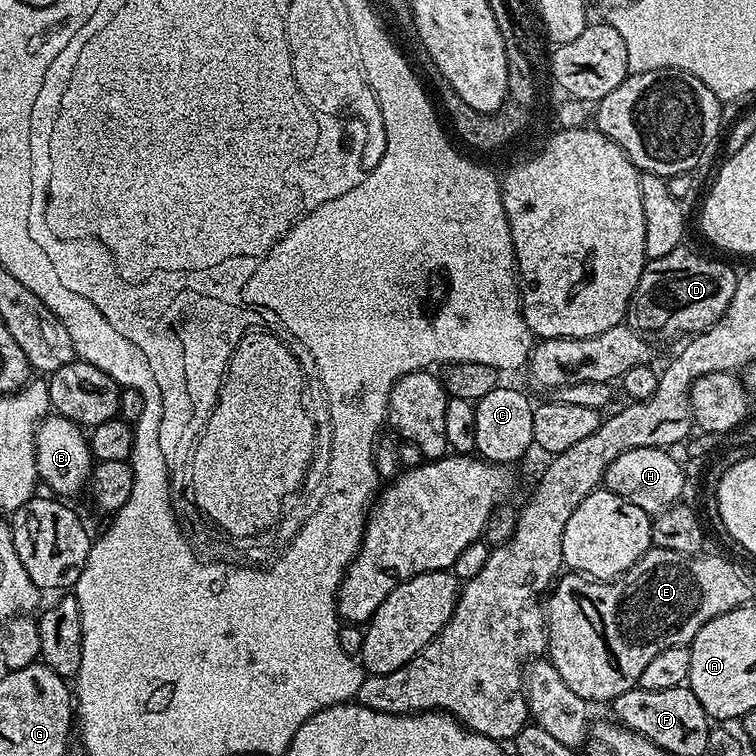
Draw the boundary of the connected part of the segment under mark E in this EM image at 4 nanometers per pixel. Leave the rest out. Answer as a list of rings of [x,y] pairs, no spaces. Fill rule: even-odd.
[[[653,546],[649,548],[646,554],[642,554],[642,558],[638,558],[638,562],[634,562],[634,566],[630,566],[630,570],[626,570],[614,580],[593,580],[573,571],[561,575],[546,596],[546,623],[548,625],[548,650],[546,656],[554,668],[558,670],[562,680],[566,682],[568,687],[587,702],[594,702],[594,700],[614,701],[622,694],[626,694],[626,690],[639,685],[642,670],[646,670],[646,666],[655,656],[662,654],[662,650],[670,650],[670,646],[691,645],[692,639],[698,634],[698,630],[702,630],[702,626],[706,626],[706,622],[710,622],[710,618],[714,618],[718,614],[726,614],[730,610],[740,608],[742,605],[749,603],[753,596],[751,590],[748,589],[747,582],[744,581],[743,574],[730,561],[723,560],[720,556],[708,555],[687,556],[686,554],[678,554],[678,550],[666,550],[665,548]]]

